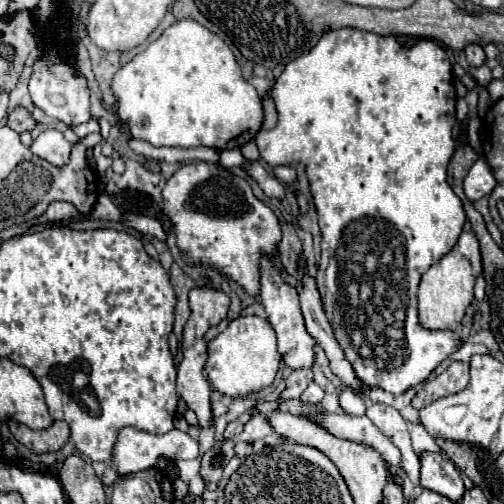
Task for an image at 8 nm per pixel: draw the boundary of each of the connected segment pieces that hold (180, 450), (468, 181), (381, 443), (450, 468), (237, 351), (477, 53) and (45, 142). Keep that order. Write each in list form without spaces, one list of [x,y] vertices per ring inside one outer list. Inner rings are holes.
[[[124,428],[118,436],[116,448],[114,448],[114,456],[112,456],[112,464],[116,464],[116,470],[126,476],[126,474],[134,474],[134,472],[142,472],[148,468],[156,468],[160,458],[168,458],[168,460],[192,460],[198,456],[198,442],[192,440],[186,432],[180,430],[170,430],[166,434],[148,434],[148,432],[140,432],[136,428]]]
[[[480,158],[480,160],[470,168],[470,172],[468,172],[466,178],[464,178],[464,194],[466,194],[466,198],[472,200],[472,202],[476,202],[476,200],[480,200],[482,196],[490,194],[490,192],[494,190],[494,186],[496,186],[496,180],[494,180],[494,176],[492,176],[492,170],[488,168],[486,160]]]
[[[322,410],[322,412],[310,412],[310,420],[336,438],[350,440],[366,448],[374,448],[380,454],[380,458],[388,464],[394,482],[402,486],[404,478],[400,474],[402,470],[400,450],[366,416],[348,416],[348,414],[334,414]]]
[[[422,452],[420,454],[420,484],[432,492],[438,492],[452,502],[460,500],[464,494],[464,484],[458,474],[458,468],[442,454]]]
[[[240,316],[232,320],[222,334],[208,342],[206,374],[220,394],[238,398],[268,388],[276,378],[280,360],[282,356],[276,350],[276,334],[270,322],[258,316]]]
[[[468,44],[468,46],[464,48],[464,52],[466,52],[466,60],[470,62],[470,66],[480,66],[480,64],[484,64],[484,60],[486,60],[484,50],[482,50],[480,44]]]
[[[46,130],[32,142],[30,150],[38,158],[42,158],[54,166],[64,166],[70,156],[70,142],[64,138],[62,132]]]

